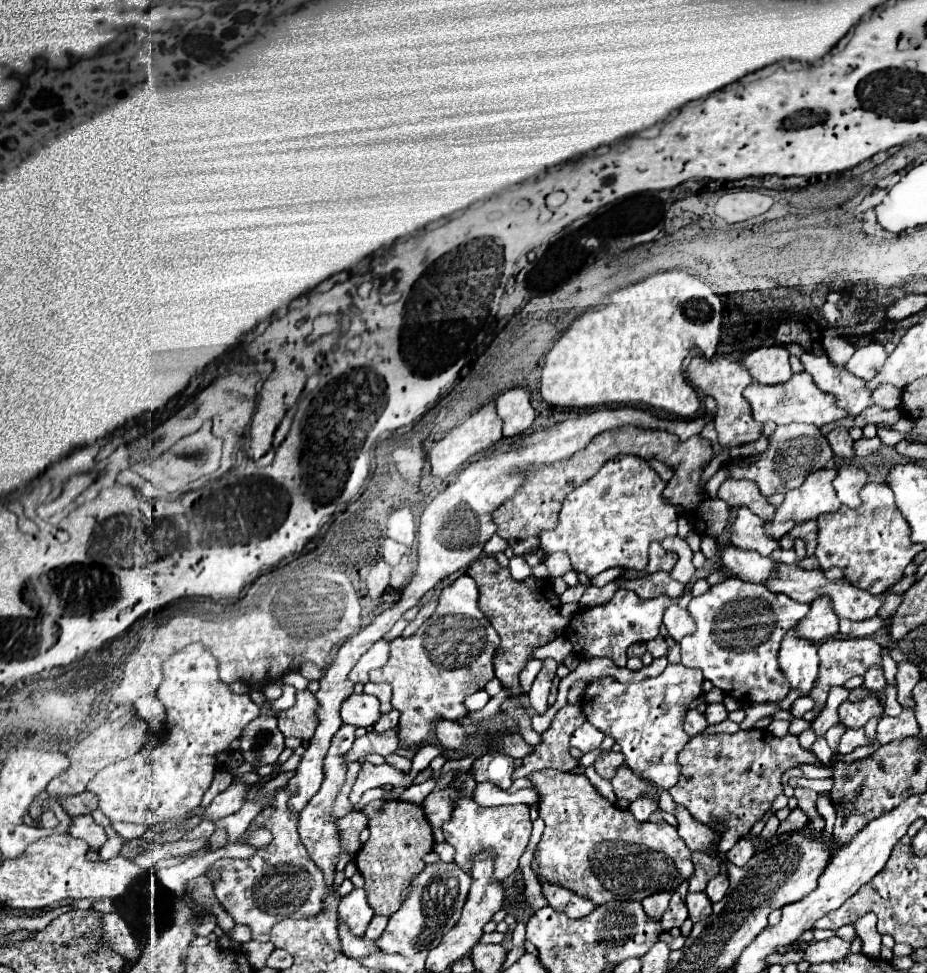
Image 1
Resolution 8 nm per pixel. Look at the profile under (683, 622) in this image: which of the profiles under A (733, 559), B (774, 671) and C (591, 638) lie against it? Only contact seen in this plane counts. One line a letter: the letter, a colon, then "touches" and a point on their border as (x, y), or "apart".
A: apart
B: touches (694, 624)
C: touches (664, 612)

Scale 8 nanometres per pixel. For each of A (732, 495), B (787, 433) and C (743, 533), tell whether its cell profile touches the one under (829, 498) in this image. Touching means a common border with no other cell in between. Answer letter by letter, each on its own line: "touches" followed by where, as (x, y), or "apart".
A: touches (772, 517)
B: touches (804, 480)
C: touches (767, 533)

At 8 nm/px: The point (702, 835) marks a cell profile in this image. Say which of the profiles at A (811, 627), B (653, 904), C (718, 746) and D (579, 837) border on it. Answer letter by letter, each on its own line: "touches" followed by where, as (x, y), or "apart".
A: apart
B: apart
C: touches (692, 815)
D: touches (682, 840)

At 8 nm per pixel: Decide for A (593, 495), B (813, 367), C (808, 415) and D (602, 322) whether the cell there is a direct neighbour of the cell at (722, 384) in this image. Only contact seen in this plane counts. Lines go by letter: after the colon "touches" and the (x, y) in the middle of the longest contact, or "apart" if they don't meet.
A: apart
B: apart
C: touches (750, 405)
D: touches (704, 357)

